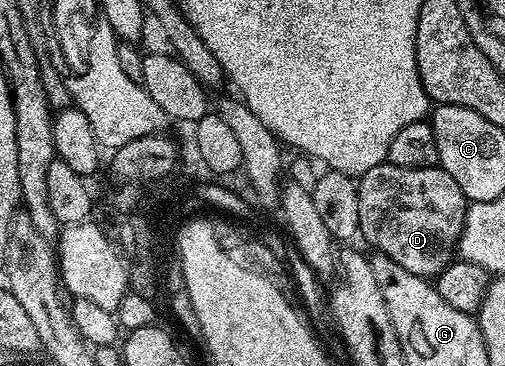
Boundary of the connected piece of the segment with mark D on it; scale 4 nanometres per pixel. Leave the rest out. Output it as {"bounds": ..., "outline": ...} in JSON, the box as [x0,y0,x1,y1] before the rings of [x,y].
{"bounds":[359,161,469,277],"outline":[[[387,161],[374,165],[359,176],[359,234],[379,254],[390,257],[402,269],[415,275],[435,277],[453,262],[464,228],[469,200],[464,198],[458,181],[440,166],[406,169]]]}

